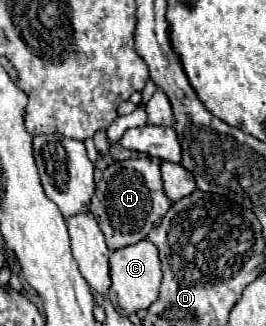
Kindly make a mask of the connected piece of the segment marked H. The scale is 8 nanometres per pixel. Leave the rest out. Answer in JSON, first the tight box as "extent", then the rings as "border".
{"extent":[89,156,171,252],"border":[[[148,156],[115,162],[103,172],[103,180],[95,186],[89,212],[97,220],[111,252],[145,240],[147,234],[161,224],[163,216],[171,208],[171,200],[163,192],[161,162],[159,158]]]}

